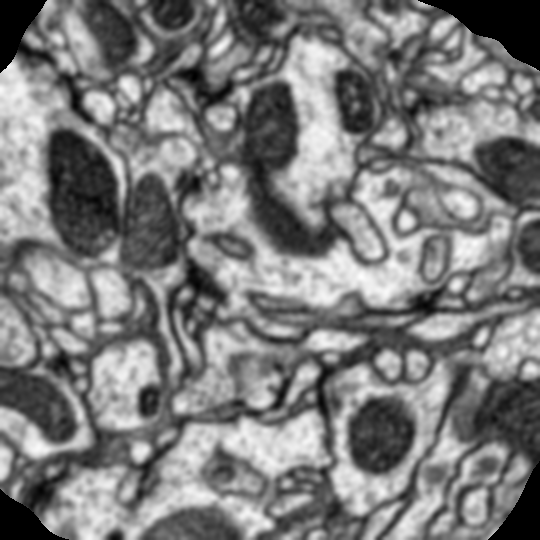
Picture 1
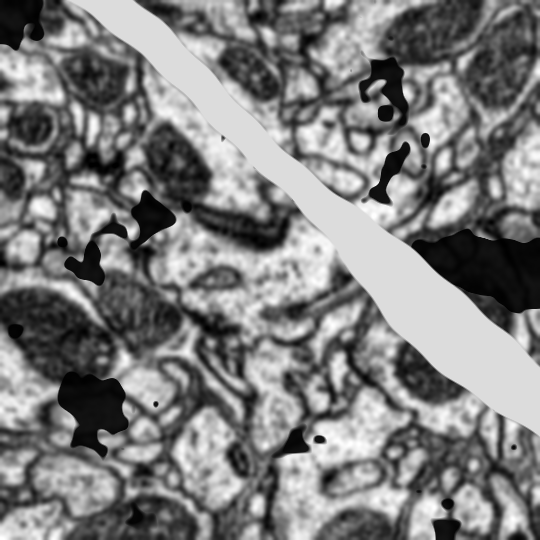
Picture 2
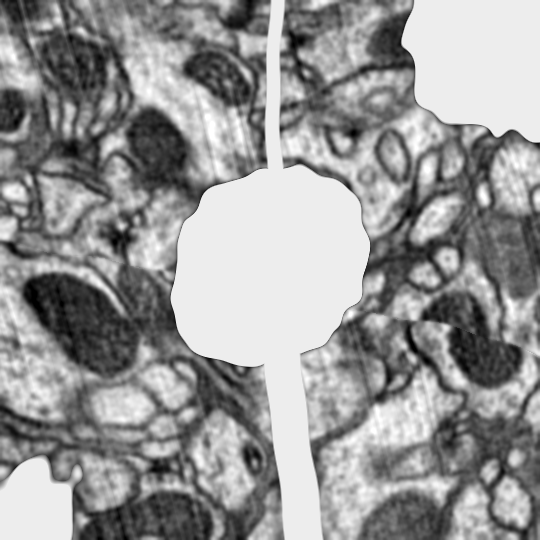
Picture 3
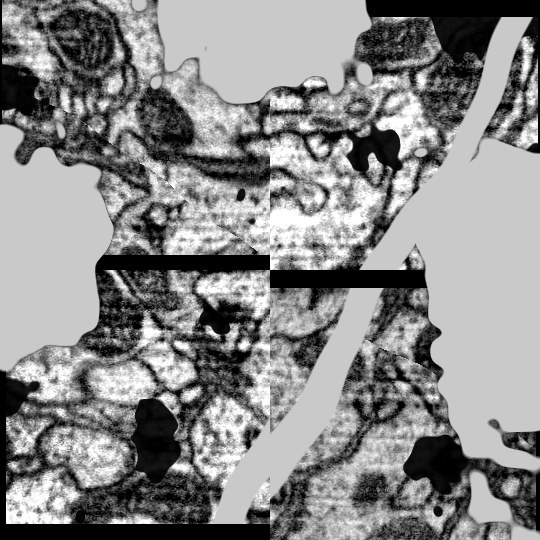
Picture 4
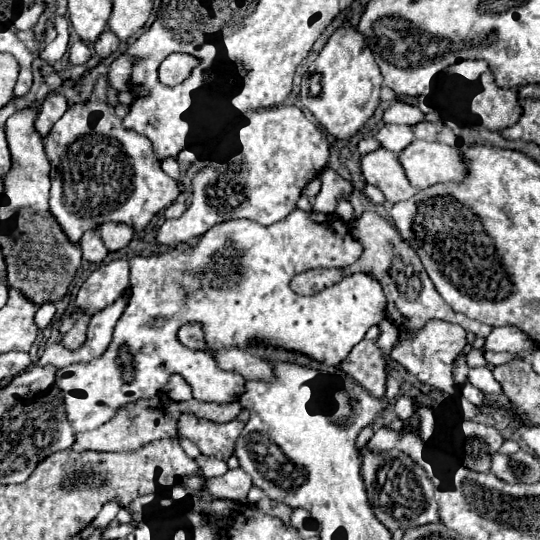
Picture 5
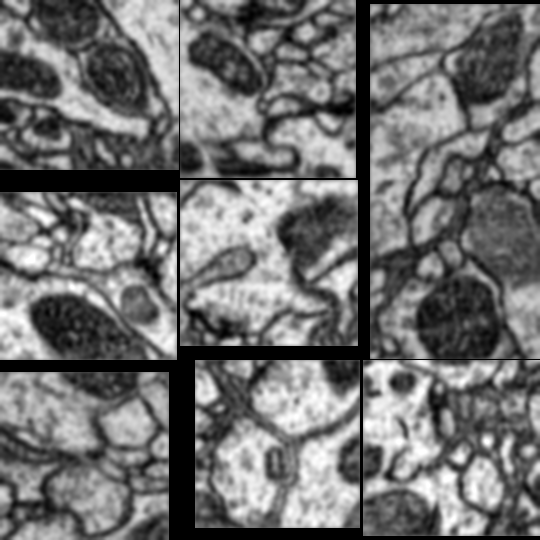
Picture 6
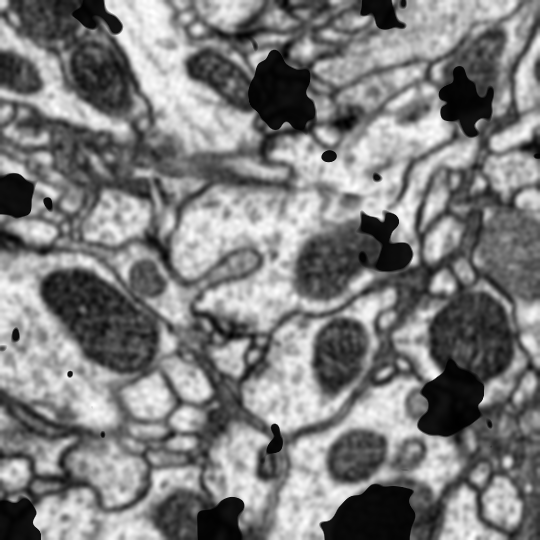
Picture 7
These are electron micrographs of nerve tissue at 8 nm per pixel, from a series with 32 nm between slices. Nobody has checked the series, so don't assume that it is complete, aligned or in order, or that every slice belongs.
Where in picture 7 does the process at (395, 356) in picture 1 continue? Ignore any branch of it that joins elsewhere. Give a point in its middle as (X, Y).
(443, 282)

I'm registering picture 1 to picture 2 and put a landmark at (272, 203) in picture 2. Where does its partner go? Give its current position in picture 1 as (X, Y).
(327, 212)

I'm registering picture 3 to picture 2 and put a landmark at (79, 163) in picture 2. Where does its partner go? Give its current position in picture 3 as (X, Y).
(52, 150)

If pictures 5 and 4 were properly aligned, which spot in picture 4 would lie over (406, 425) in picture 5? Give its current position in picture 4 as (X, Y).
(89, 106)

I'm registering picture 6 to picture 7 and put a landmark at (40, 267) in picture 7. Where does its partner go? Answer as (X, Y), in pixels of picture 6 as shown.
(32, 293)

